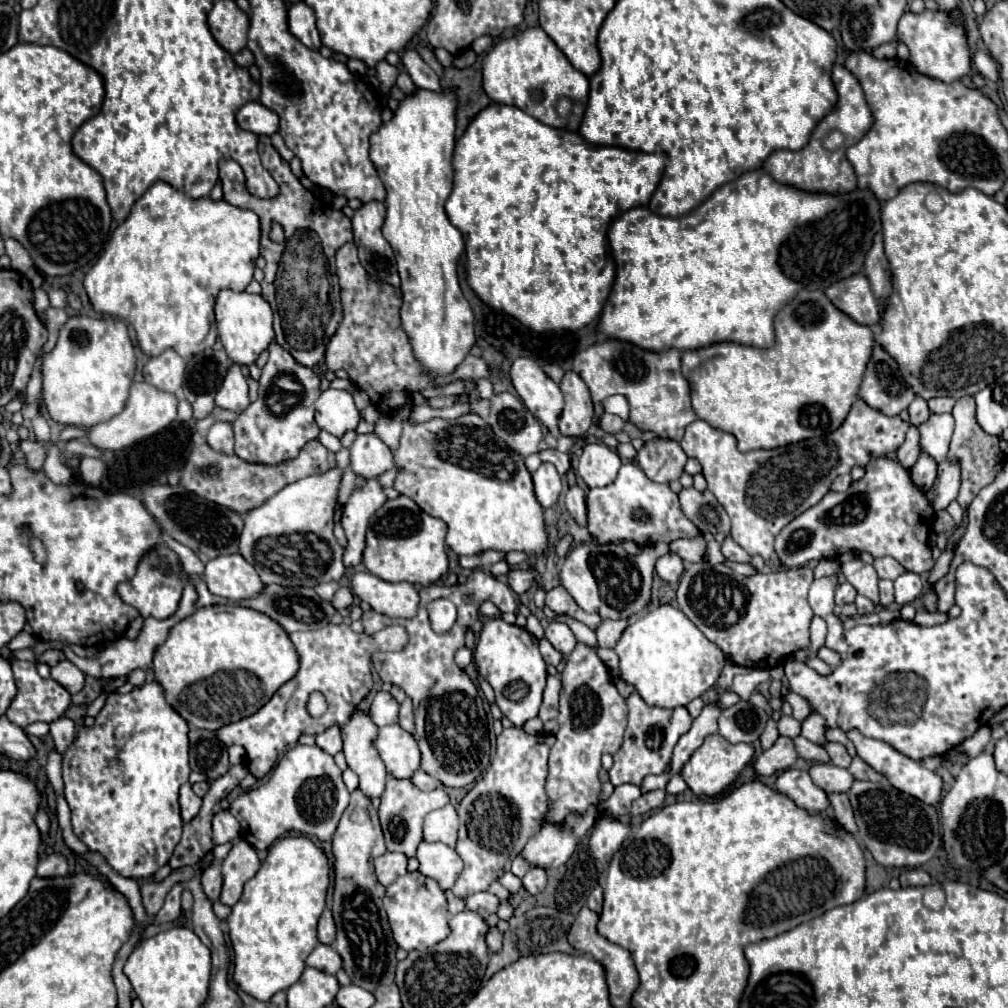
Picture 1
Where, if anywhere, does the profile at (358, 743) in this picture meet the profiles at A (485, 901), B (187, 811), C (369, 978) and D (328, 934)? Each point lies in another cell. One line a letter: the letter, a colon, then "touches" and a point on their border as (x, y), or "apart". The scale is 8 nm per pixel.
A: apart
B: apart
C: touches (364, 794)
D: apart

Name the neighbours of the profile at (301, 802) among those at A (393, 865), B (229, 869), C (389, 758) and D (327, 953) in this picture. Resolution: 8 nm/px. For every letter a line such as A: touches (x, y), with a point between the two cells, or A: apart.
A: apart
B: touches (249, 843)
C: apart
D: apart

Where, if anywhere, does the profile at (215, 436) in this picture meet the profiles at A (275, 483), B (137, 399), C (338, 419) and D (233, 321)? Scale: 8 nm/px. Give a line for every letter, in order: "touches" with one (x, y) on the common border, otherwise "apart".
A: touches (217, 451)
B: apart
C: apart
D: apart

